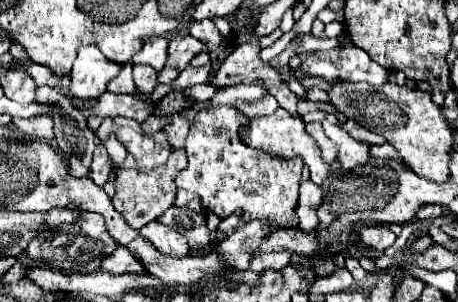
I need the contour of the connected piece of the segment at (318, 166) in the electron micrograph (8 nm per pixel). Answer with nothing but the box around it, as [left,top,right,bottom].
[240,107,330,185]

